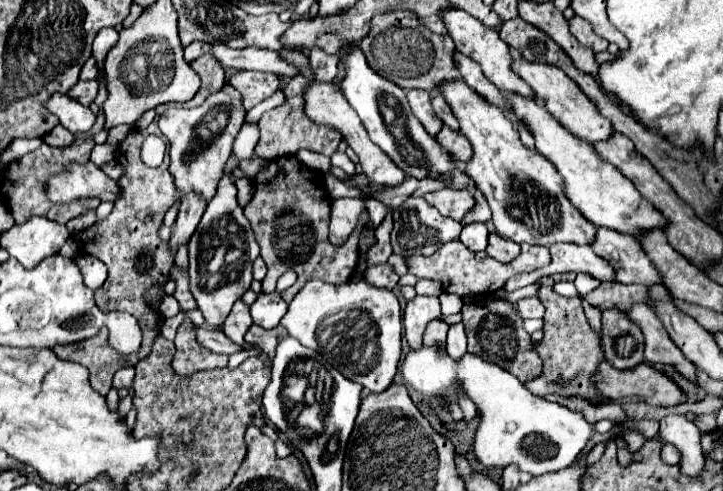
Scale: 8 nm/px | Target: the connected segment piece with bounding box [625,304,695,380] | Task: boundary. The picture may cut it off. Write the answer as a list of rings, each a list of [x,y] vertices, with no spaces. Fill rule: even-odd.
[[[633,304],[629,310],[625,310],[625,314],[641,328],[645,336],[645,362],[673,364],[683,376],[695,380],[695,366],[683,356],[667,332],[663,332],[657,316],[645,304]]]

